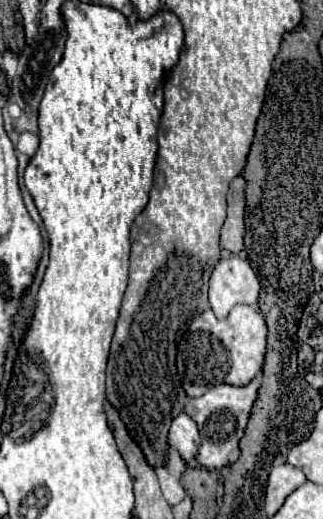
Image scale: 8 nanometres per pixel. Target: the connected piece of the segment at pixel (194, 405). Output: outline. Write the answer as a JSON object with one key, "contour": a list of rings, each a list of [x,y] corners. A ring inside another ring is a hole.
{"contour":[[[259,378],[251,380],[247,386],[231,386],[231,384],[217,384],[211,390],[207,390],[199,398],[189,398],[185,404],[185,412],[197,422],[199,426],[199,436],[201,436],[201,446],[195,454],[195,460],[205,466],[207,470],[221,470],[229,466],[229,458],[233,452],[237,452],[237,444],[243,436],[245,424],[249,420],[251,406],[255,402],[259,390]]]}

